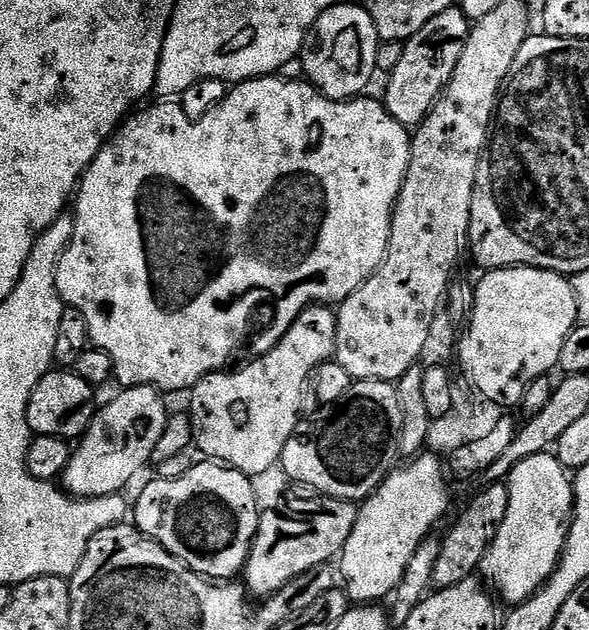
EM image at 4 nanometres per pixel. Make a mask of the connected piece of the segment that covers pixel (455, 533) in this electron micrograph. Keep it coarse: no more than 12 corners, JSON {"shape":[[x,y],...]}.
{"shape":[[490,482],[441,538],[433,586],[478,573],[507,514],[509,487]]}

